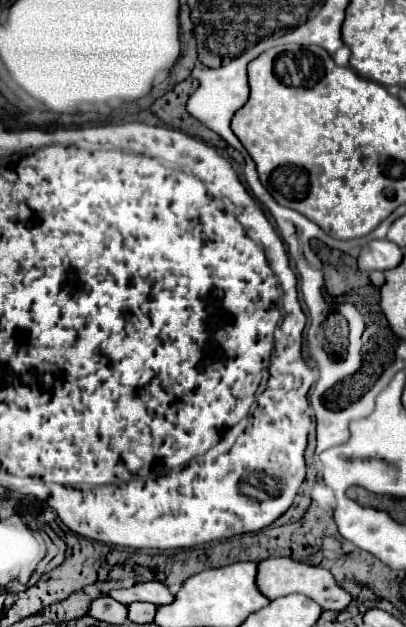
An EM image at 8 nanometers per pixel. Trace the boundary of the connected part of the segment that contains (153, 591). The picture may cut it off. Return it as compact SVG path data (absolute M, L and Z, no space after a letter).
M140 583L140 585L134 585L130 589L112 591L110 595L124 605L136 603L136 601L148 601L148 603L154 603L156 607L160 607L160 605L172 603L172 599L174 599L174 595L162 583Z

